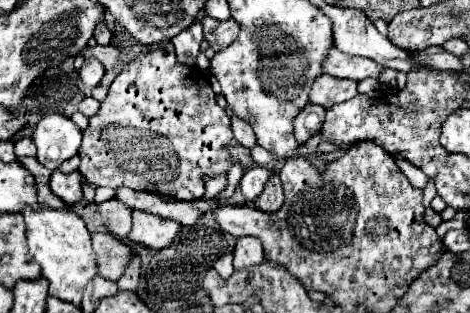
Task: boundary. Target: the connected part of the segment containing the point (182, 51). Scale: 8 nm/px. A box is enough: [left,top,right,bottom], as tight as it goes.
[172,18,202,66]

